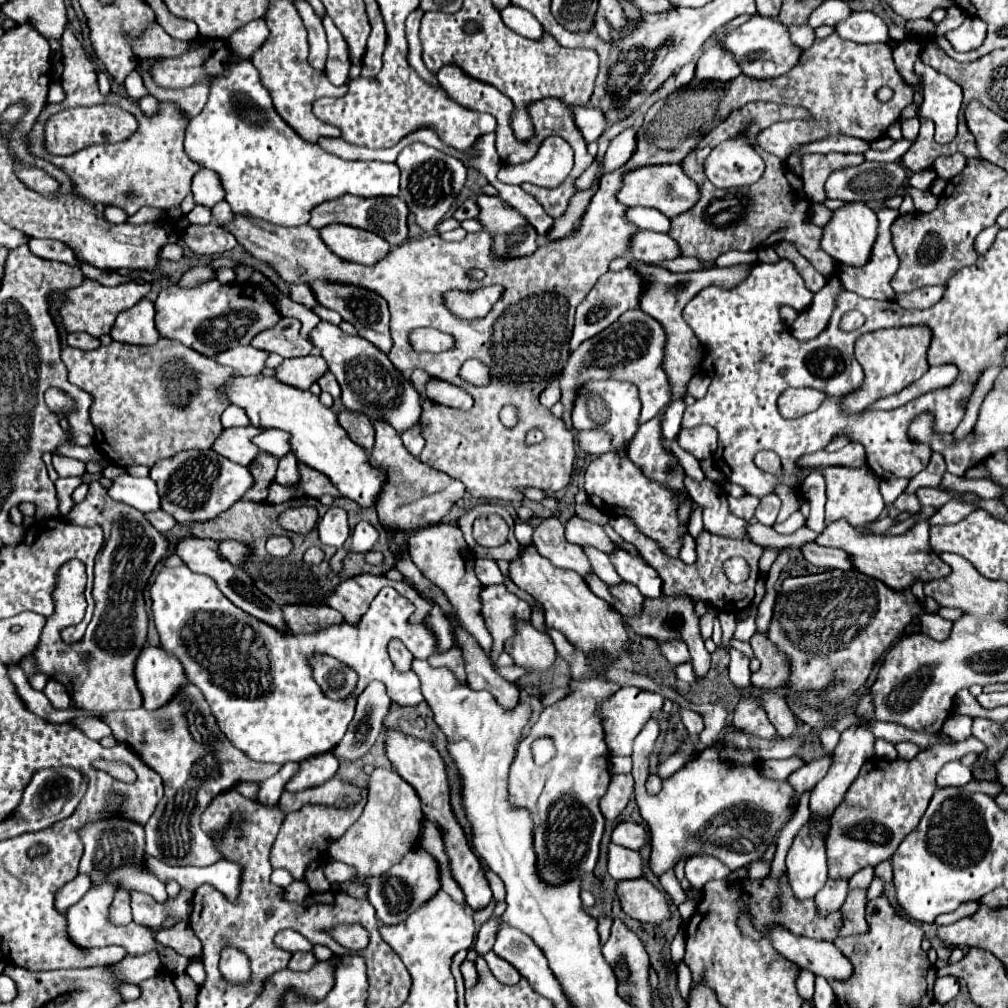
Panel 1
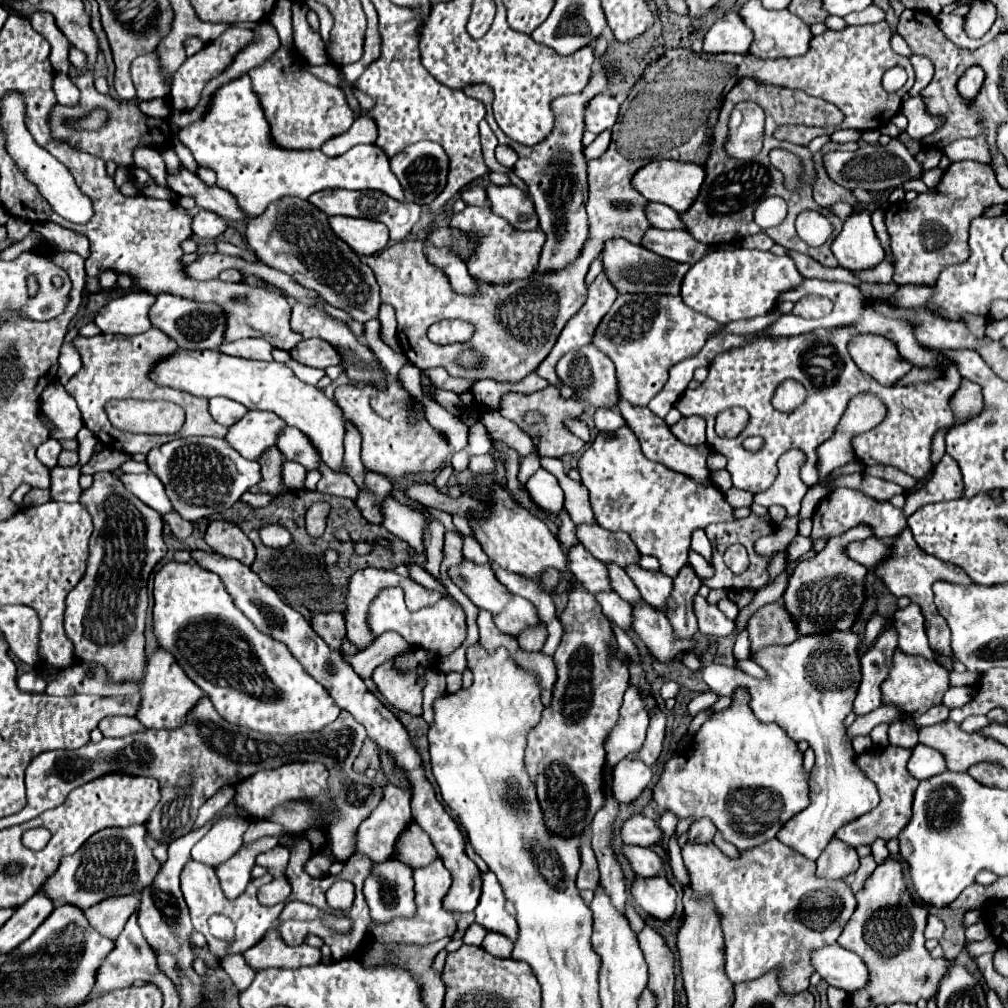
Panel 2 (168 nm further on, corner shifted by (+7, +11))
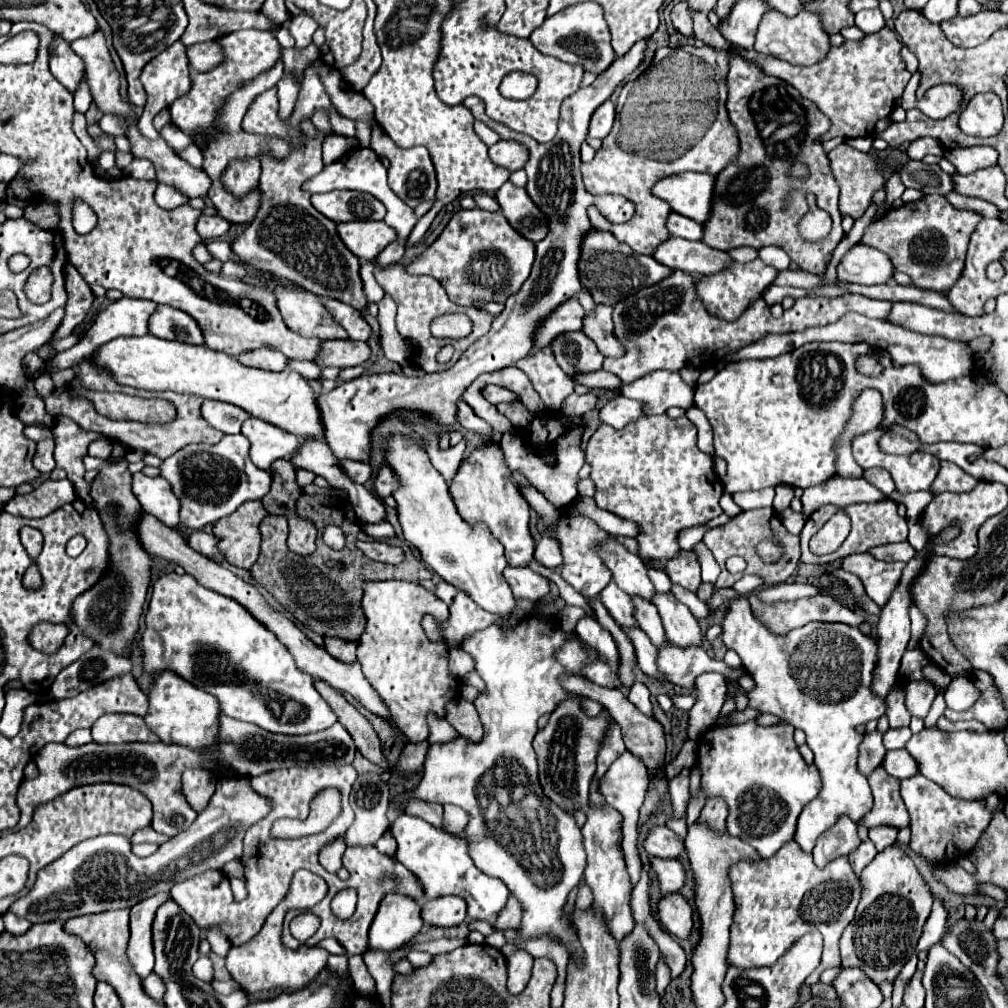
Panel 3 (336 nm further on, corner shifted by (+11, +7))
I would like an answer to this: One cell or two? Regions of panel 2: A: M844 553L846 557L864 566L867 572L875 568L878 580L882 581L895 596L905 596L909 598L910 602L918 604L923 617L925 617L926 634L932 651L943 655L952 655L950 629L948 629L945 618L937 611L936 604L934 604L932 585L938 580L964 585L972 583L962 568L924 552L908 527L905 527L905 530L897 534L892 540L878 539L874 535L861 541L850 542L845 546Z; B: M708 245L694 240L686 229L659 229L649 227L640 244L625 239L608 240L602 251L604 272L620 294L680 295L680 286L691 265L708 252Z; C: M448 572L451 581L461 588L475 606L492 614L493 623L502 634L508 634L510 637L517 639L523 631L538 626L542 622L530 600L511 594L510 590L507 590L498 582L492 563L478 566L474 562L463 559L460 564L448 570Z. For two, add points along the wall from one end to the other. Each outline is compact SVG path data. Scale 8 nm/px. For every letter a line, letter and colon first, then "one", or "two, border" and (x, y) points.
A: two, border (889, 540), (888, 552), (875, 567)
B: two, border (639, 244), (674, 261), (691, 264)
C: one

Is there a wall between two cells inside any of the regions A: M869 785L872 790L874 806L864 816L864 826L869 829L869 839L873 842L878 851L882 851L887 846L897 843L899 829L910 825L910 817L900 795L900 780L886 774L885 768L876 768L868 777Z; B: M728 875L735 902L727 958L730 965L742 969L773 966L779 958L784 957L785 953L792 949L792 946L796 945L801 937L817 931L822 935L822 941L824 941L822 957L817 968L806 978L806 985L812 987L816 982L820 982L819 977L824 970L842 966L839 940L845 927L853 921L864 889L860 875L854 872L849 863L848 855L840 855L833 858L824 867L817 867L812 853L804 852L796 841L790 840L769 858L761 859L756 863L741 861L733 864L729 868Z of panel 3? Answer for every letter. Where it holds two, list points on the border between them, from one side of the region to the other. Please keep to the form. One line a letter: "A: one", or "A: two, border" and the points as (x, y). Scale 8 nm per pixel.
A: two, border (869, 829), (874, 825), (882, 824), (894, 826), (898, 829)
B: one

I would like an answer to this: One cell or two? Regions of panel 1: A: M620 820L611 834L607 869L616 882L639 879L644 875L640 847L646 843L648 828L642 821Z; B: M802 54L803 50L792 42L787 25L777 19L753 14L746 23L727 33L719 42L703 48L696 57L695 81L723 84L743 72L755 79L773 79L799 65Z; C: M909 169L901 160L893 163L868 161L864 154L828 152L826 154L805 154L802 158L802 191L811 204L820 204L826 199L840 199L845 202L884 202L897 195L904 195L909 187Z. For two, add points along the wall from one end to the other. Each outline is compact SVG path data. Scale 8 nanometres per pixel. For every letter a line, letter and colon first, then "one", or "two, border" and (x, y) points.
A: two, border (612, 842), (625, 847), (638, 851)
B: two, border (718, 43), (723, 45), (732, 54), (742, 72)
C: two, border (865, 160), (856, 165), (834, 170), (827, 177), (824, 184), (827, 198)

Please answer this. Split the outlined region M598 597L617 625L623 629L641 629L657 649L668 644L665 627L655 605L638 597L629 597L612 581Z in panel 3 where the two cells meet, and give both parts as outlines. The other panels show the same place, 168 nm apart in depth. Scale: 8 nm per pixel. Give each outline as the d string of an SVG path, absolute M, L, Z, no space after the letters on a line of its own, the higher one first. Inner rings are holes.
M609 582L598 597L617 625L621 625L623 629L640 629L632 597L620 590L615 582Z
M632 597L633 603L636 606L636 619L640 629L646 634L653 643L660 649L668 644L668 638L666 635L661 615L657 608L652 603L642 601L641 598Z

